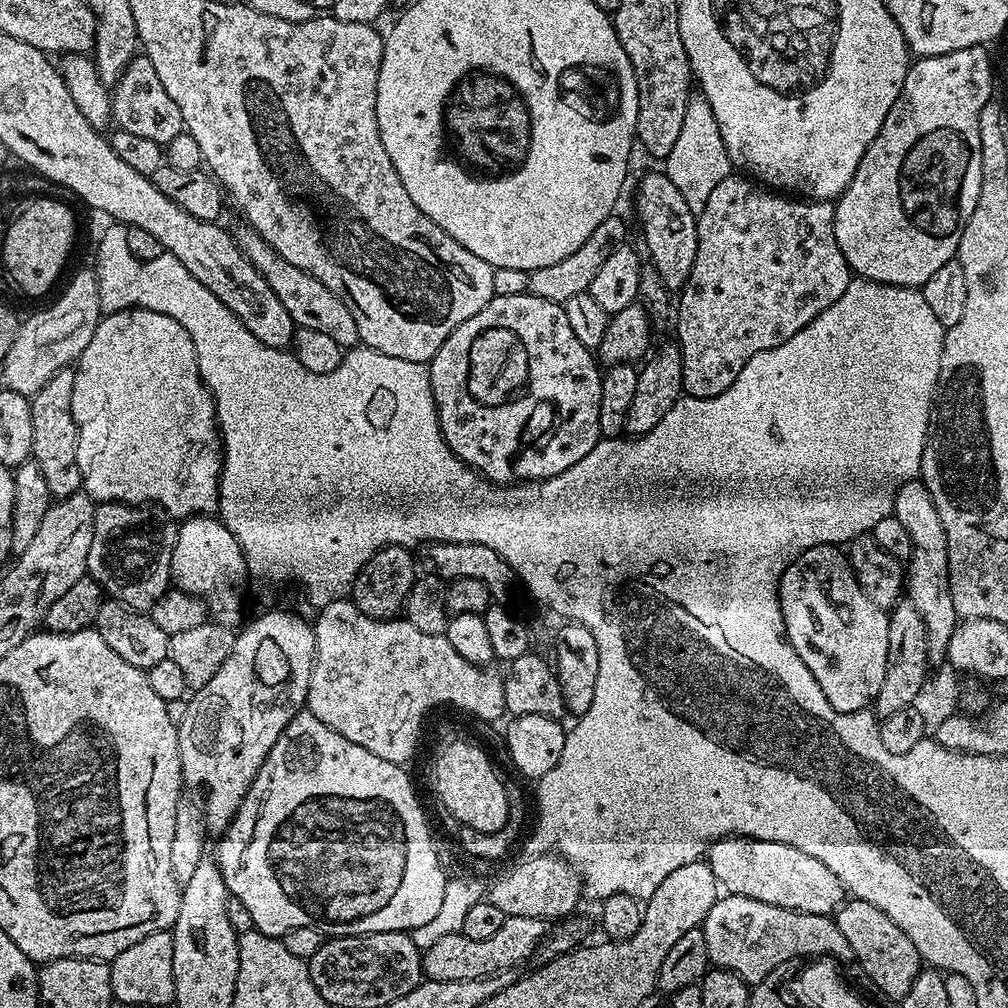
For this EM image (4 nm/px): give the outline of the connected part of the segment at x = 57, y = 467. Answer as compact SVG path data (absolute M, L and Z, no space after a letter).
M75 367L58 370L42 390L30 397L30 426L34 426L31 459L38 470L42 470L42 478L46 478L46 486L50 486L50 494L56 500L82 488L82 474L78 470L78 430L72 413L75 377Z

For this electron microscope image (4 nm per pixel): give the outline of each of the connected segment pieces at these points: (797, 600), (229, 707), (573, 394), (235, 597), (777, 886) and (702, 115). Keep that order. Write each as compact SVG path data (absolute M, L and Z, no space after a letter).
M835 544L806 549L782 574L779 593L788 643L794 646L798 658L806 662L818 686L822 686L826 702L845 714L865 711L875 701L878 690L882 690L882 677L886 675L886 650L890 646L888 612L866 598L847 555Z
M264 612L250 620L236 632L234 650L230 650L226 662L218 666L214 678L210 678L206 686L195 689L187 697L183 705L184 713L178 716L176 733L182 774L185 772L258 774L258 770L262 770L262 762L266 762L270 750L274 750L274 742L278 742L282 730L286 730L286 726L307 705L310 674L316 657L315 627L292 612Z
M528 292L514 294L514 298L493 296L485 308L478 310L478 314L474 314L474 318L462 322L462 326L454 329L450 338L446 338L446 342L442 342L438 354L434 354L434 358L427 365L427 370L430 378L430 390L434 394L438 422L446 446L450 446L452 453L462 463L473 468L484 479L491 480L494 484L511 486L517 482L545 480L551 476L557 476L562 470L568 470L570 466L574 466L574 462L586 458L586 454L590 454L590 450L594 450L596 443L602 439L598 422L598 410L602 402L602 386L600 385L602 368L593 349L582 346L582 342L578 342L578 334L574 334L569 320L566 319L563 304L546 302L546 298L538 298Z
M215 515L190 516L177 527L172 584L202 600L207 615L215 623L235 629L245 619L244 599L248 596L250 585L246 558L242 554L242 546L238 546L238 538L234 538L234 534L230 534L230 530L226 530L224 523Z
M726 836L708 845L706 862L710 870L714 870L717 885L729 896L754 898L758 902L770 902L770 906L819 916L832 916L846 900L842 882L838 882L827 866L822 866L818 858L782 842Z
M702 94L689 95L682 130L674 142L674 150L670 150L670 154L663 160L662 168L682 198L686 198L686 206L690 206L690 210L697 214L706 206L714 186L718 186L718 182L722 182L722 178L733 171L722 134L718 130L718 122L714 118L714 110L710 110L710 102L706 102Z

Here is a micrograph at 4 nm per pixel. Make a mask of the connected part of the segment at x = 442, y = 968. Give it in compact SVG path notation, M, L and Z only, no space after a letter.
M507 917L502 926L502 930L498 930L498 934L494 934L494 938L485 938L482 942L474 942L474 938L466 938L460 932L447 934L444 938L438 939L434 946L430 946L422 952L422 972L429 980L441 980L442 982L462 982L464 979L482 979L484 976L494 976L497 974L507 973L507 968L512 968L515 964L520 964L523 960L528 960L541 947L542 941L545 939L546 930L545 921L538 918L514 918Z

